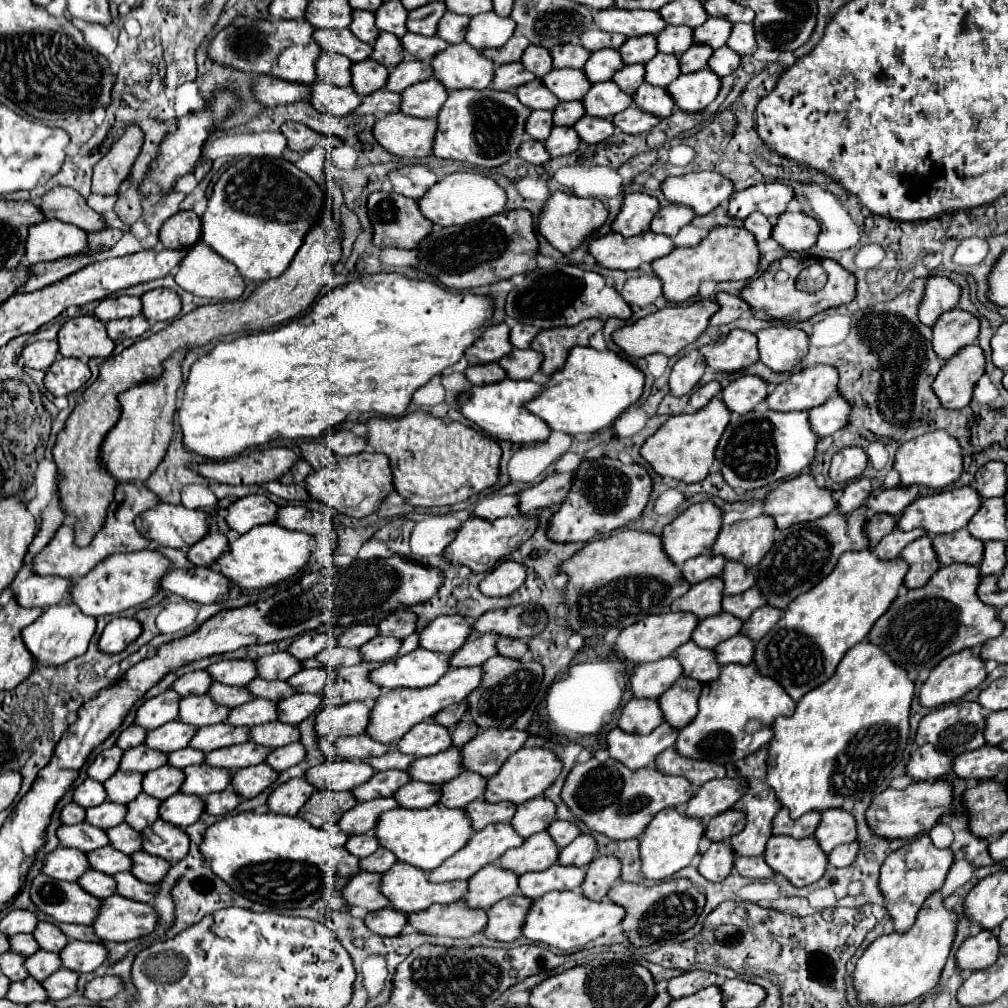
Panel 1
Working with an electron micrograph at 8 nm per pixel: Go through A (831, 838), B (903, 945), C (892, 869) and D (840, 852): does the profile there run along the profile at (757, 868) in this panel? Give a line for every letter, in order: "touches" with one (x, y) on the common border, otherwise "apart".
A: apart
B: apart
C: apart
D: apart

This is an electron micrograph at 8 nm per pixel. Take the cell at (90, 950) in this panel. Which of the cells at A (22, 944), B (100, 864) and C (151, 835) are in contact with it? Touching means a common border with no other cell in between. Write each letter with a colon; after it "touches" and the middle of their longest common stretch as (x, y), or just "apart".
A: apart
B: apart
C: apart

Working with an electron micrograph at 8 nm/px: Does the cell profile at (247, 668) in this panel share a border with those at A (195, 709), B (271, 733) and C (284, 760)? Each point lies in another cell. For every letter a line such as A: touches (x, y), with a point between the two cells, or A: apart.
A: apart
B: apart
C: apart

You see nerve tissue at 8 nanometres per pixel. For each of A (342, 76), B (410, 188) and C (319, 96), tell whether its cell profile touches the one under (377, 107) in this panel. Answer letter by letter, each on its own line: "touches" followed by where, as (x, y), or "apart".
A: apart
B: apart
C: touches (359, 104)

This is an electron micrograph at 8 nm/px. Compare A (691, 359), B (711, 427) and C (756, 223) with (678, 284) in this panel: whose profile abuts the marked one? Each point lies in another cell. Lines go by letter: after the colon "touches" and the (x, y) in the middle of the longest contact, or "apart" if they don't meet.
A: apart
B: apart
C: touches (751, 233)

